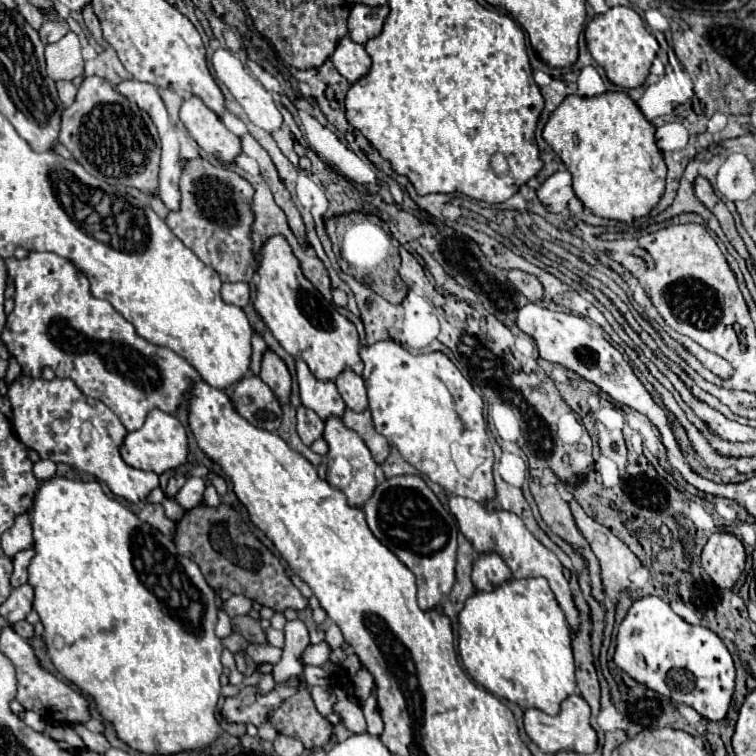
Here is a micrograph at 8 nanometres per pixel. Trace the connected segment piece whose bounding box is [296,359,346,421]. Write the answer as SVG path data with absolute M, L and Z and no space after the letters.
M298 359L296 361L296 375L300 385L300 399L302 405L312 409L322 421L328 421L328 417L342 417L346 411L346 405L342 403L342 397L332 381L318 381L308 365Z

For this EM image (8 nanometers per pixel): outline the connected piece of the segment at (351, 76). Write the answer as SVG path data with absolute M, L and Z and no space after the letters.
M344 37L336 51L332 53L332 63L348 83L356 83L370 71L370 55L366 53L364 45L354 43L350 37Z

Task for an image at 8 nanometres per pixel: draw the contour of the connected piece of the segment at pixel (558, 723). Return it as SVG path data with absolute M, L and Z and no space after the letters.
M570 695L564 703L562 709L556 717L550 717L538 709L526 709L524 711L524 729L528 733L528 737L540 747L540 751L552 755L552 753L560 753L564 749L572 749L574 753L584 753L590 755L596 751L598 747L598 737L596 731L590 725L590 707L588 703L580 697L580 695Z

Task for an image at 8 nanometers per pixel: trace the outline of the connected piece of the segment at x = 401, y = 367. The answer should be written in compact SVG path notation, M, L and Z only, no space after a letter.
M378 341L362 347L364 383L368 389L370 413L374 427L400 455L428 475L430 481L448 493L474 501L490 501L496 487L492 485L494 453L488 445L482 399L468 379L444 353L412 355L396 341Z

